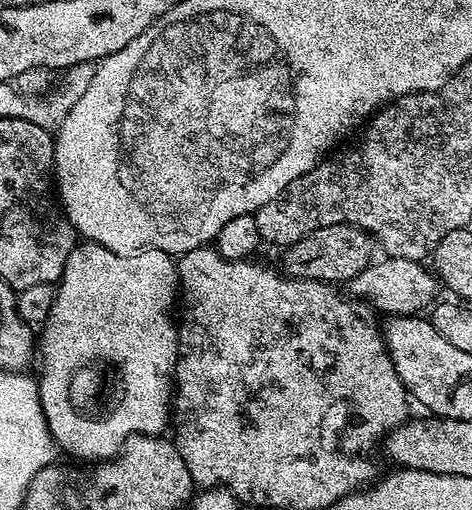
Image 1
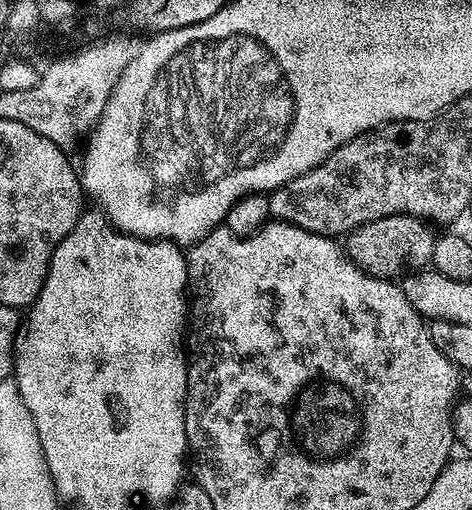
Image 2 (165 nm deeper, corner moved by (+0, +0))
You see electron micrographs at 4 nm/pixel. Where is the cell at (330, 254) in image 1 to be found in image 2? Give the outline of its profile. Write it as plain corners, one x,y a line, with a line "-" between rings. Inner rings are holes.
387,216
366,222
347,233
346,255
368,276
392,280
409,270
424,270
432,263
434,232
418,216

